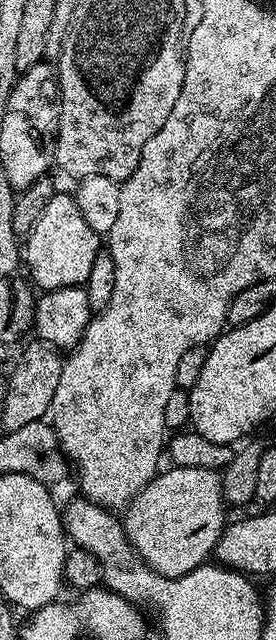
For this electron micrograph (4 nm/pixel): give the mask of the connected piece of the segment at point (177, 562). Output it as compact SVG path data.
M171 466L154 476L126 504L120 522L134 553L156 573L169 579L184 577L213 556L214 546L228 522L222 497L222 477L212 469Z

